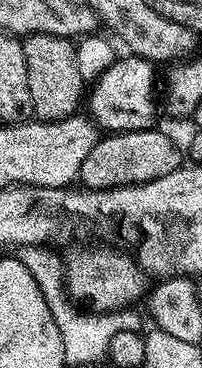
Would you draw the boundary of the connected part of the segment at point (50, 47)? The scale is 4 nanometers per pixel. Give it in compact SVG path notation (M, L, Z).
M30 33L24 38L23 55L27 59L27 87L31 87L33 117L36 120L62 121L78 112L77 104L80 101L82 104L87 83L79 75L76 51L76 44L67 37Z

